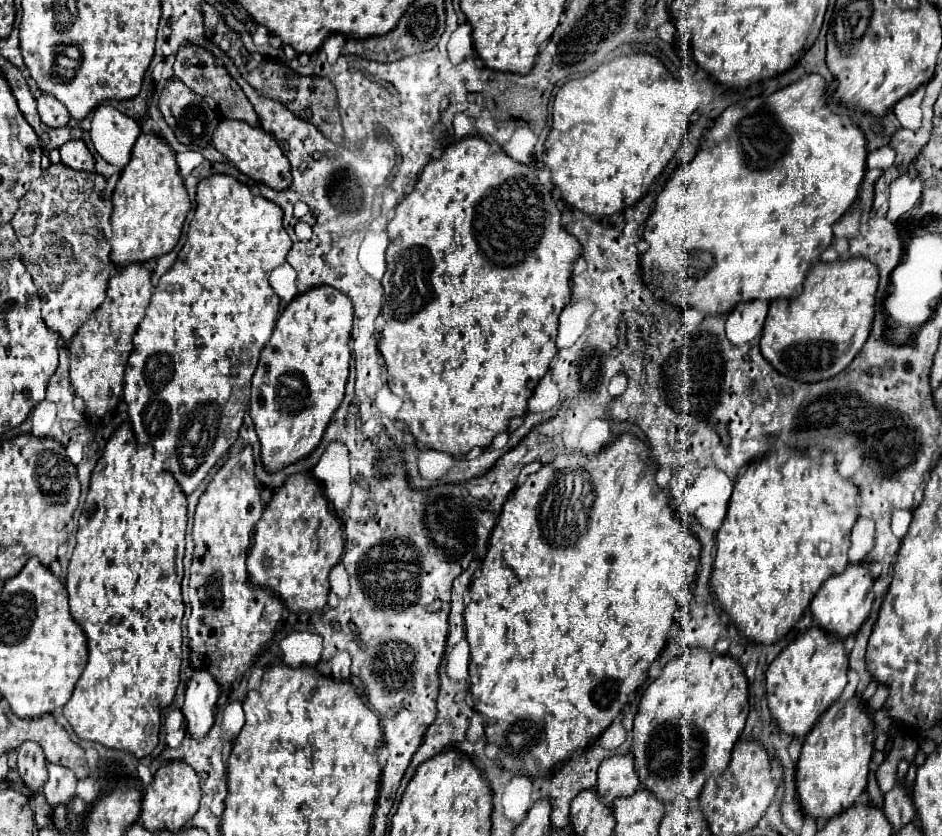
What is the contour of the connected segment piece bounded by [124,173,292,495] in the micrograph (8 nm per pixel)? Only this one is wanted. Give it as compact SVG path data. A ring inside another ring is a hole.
M214 173L214 175L206 177L206 179L202 179L198 183L196 191L198 191L196 211L194 211L194 217L192 217L192 223L190 223L190 229L188 229L186 245L180 249L176 263L160 277L160 281L158 281L158 285L154 289L152 301L150 301L150 305L146 309L146 315L144 315L142 323L138 325L136 335L134 335L134 349L132 349L130 357L128 357L126 371L124 371L124 401L128 405L128 415L130 415L132 429L136 433L136 439L142 445L152 445L156 453L162 453L164 469L172 471L172 475L176 477L176 481L180 483L180 487L182 487L182 491L186 495L190 495L200 485L204 475L216 465L216 461L226 453L226 449L238 437L238 429L242 425L242 417L244 417L246 407L248 407L250 381L252 381L252 375L256 371L256 365L258 365L258 359L260 359L260 351L266 347L266 343L272 337L272 329L276 325L276 315L278 315L280 297L270 287L268 275L270 275L270 271L274 267L284 263L288 251L292 249L292 241L290 241L290 237L288 237L286 229L284 229L284 223L282 223L284 221L284 211L276 203L272 203L268 199L254 197L250 193L250 189L244 183L240 183L238 179L234 179L230 175L224 175L224 173Z

